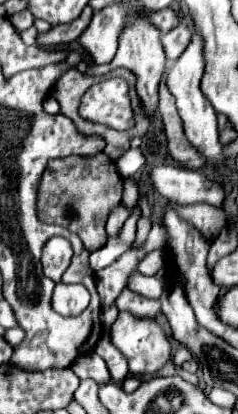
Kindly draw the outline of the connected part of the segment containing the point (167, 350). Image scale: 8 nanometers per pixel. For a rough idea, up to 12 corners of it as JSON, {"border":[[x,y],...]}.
{"border":[[119,312],[109,330],[131,374],[157,374],[171,342],[155,318]]}

